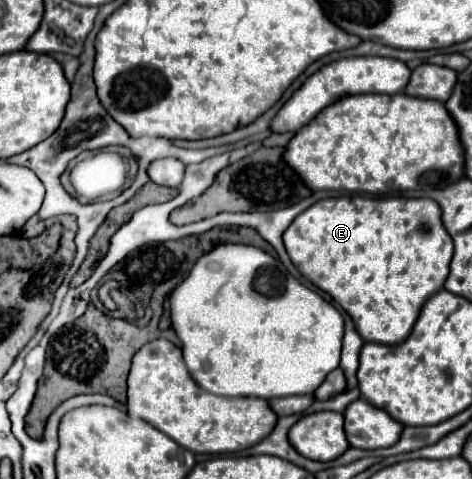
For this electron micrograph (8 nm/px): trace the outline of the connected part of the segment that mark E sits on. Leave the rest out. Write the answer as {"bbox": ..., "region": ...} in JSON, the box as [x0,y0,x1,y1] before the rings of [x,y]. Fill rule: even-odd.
{"bbox":[284,195,454,345],"region":[[[352,195],[352,197],[338,197],[338,199],[322,199],[294,219],[294,223],[286,229],[284,245],[286,245],[286,251],[292,259],[292,263],[298,267],[298,271],[306,279],[310,279],[316,287],[326,291],[352,317],[356,331],[362,335],[362,339],[382,343],[382,345],[398,345],[410,335],[426,299],[444,289],[444,283],[450,275],[450,261],[454,255],[454,241],[448,235],[448,231],[444,229],[440,207],[434,199],[428,199],[428,197],[360,197],[360,195]]]}

